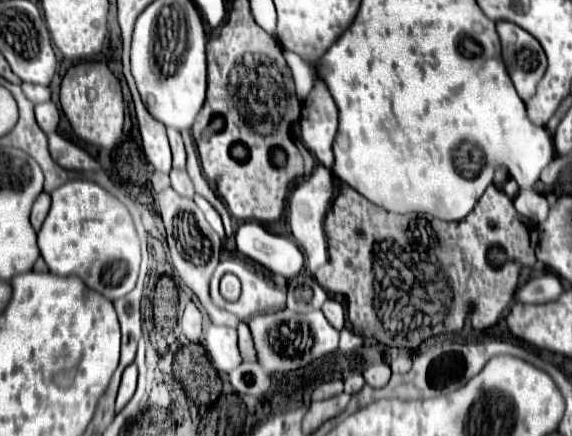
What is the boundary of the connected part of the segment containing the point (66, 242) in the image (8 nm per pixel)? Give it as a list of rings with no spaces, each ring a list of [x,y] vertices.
[[[69,181],[51,193],[51,211],[37,233],[41,257],[53,275],[81,275],[85,285],[115,301],[137,281],[141,247],[127,207],[91,181]]]

